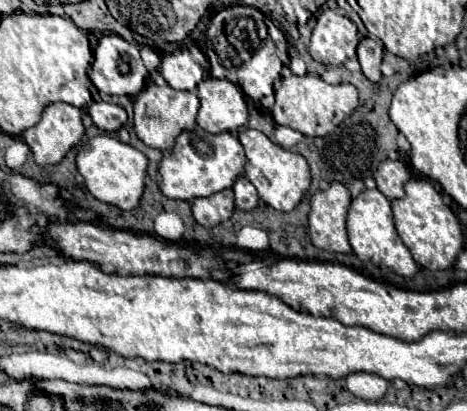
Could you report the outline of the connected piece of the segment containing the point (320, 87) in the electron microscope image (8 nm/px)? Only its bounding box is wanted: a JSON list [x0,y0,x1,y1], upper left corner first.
[273,73,359,137]

